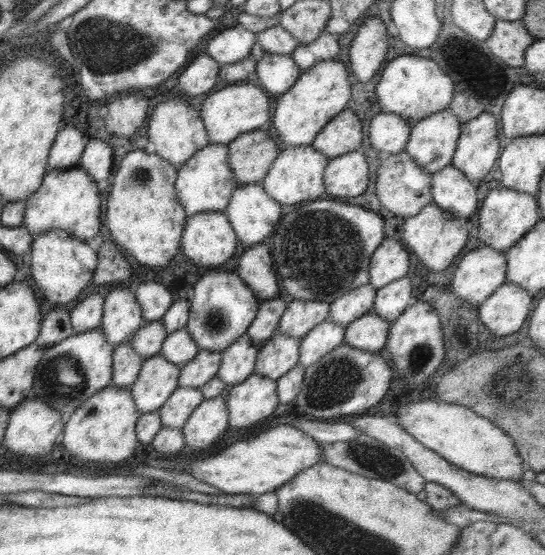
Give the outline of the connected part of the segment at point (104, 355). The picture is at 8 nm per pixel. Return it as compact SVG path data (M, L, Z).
M101 326L62 339L45 347L31 391L43 403L61 412L64 423L91 395L112 384L113 354L115 346L106 338Z

